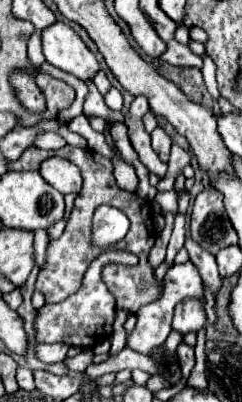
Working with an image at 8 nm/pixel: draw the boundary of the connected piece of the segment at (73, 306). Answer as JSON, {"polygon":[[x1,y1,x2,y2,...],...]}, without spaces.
{"polygon":[[107,250,101,252,87,268,83,276,83,286,79,288,77,294,69,296,67,300,59,304,45,304,43,308,37,310,37,316,33,320,35,328,35,340,39,344,73,344,73,346,83,346,83,348,93,348,99,344,105,336,113,332,113,320,115,320,115,296,107,290,105,282,101,280,101,268,105,264,114,263,127,266,136,266,139,260,135,254,129,254,127,250]]}

